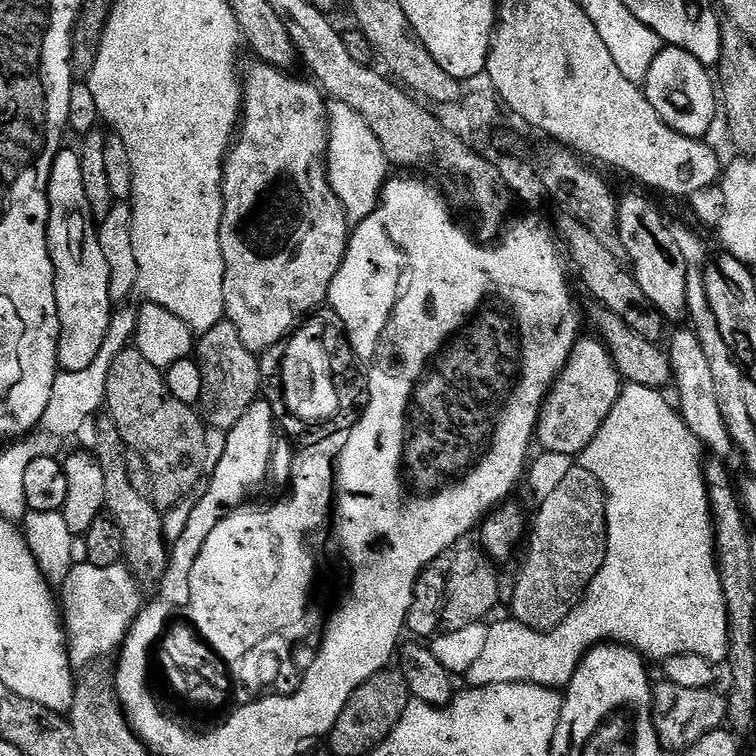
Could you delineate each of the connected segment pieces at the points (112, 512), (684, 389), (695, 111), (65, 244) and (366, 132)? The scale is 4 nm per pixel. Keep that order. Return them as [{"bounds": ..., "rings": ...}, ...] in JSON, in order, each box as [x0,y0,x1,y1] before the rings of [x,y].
[{"bounds":[94,414,170,585],"rings":[[[107,414],[101,415],[95,424],[97,436],[94,455],[101,464],[102,473],[105,474],[104,507],[107,515],[111,516],[112,521],[118,526],[118,530],[122,530],[124,560],[141,585],[159,585],[164,578],[165,570],[168,569],[170,559],[170,548],[164,539],[164,517],[161,509],[157,508],[149,497],[138,494],[134,486],[130,486],[130,478],[126,478],[126,454],[130,449],[125,444],[122,434],[118,434],[118,426],[114,426],[112,417]]]},{"bounds":[668,329,734,458],"rings":[[[693,329],[676,331],[668,345],[668,357],[671,362],[673,387],[678,392],[676,406],[687,428],[700,440],[701,445],[708,448],[713,457],[728,458],[733,455],[734,445],[730,438],[730,432],[726,430],[726,424],[722,422],[722,410],[718,410],[718,397],[714,387],[714,377],[711,369]]]},{"bounds":[642,47,718,137],"rings":[[[661,47],[650,74],[642,85],[642,91],[648,97],[650,106],[671,128],[683,136],[707,137],[712,123],[718,116],[718,88],[709,69],[698,58],[694,58],[684,48]]]},{"bounds":[46,147,114,372],"rings":[[[61,147],[54,158],[50,178],[46,182],[46,199],[48,201],[48,253],[56,271],[56,305],[60,319],[60,338],[56,345],[56,358],[59,367],[65,372],[81,372],[98,358],[102,342],[112,325],[114,305],[110,298],[110,266],[106,266],[106,257],[98,242],[98,224],[86,202],[86,190],[82,186],[82,162],[75,147]]]},{"bounds":[328,104,390,222],"rings":[[[328,104],[328,181],[334,190],[334,194],[342,202],[344,213],[348,215],[349,221],[359,222],[365,220],[376,205],[380,202],[380,192],[384,189],[386,181],[389,179],[390,165],[384,156],[382,146],[378,146],[378,138],[372,136],[372,131],[364,127],[362,118],[350,106]]]}]

